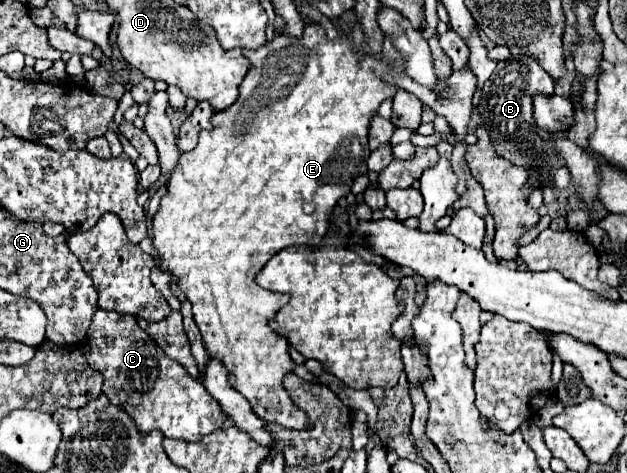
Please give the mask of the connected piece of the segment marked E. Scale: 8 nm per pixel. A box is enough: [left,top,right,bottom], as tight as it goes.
[152,24,404,430]

